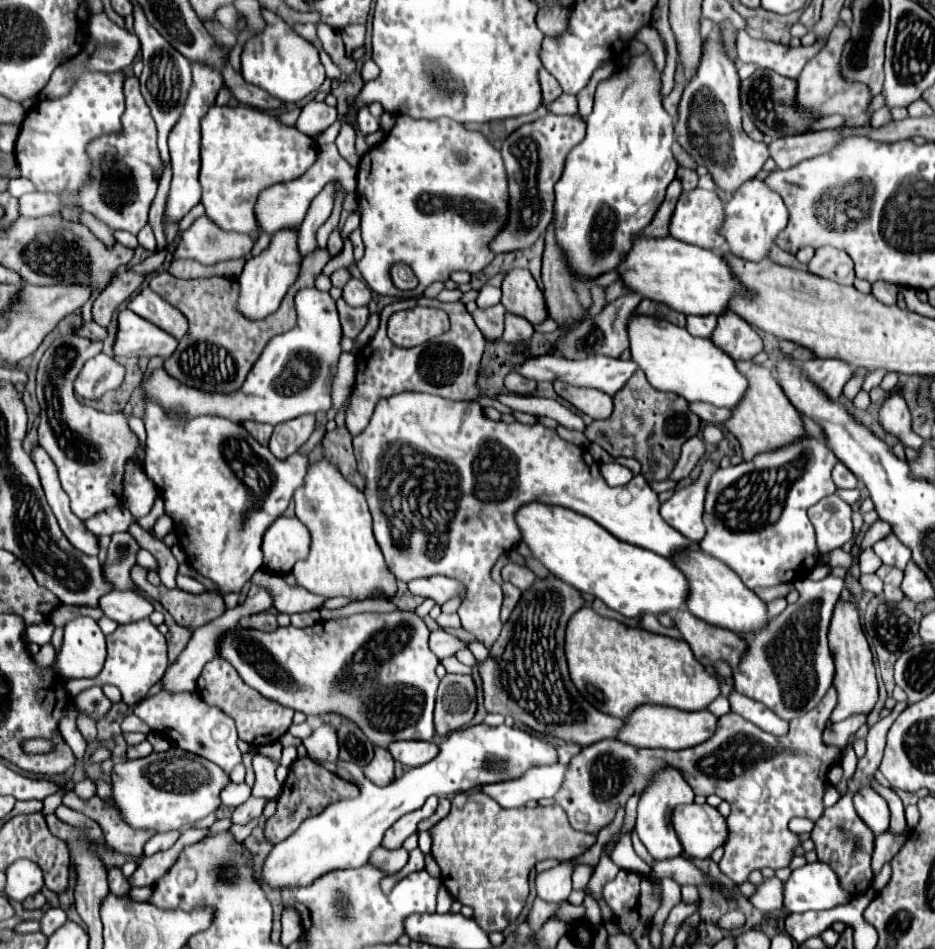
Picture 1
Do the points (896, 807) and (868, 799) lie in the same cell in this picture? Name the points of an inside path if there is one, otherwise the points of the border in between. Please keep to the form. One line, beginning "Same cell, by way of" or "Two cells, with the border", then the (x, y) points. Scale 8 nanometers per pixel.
Two cells, with the border (868, 785), (872, 787), (872, 789), (875, 790), (875, 792), (878, 792), (887, 801), (890, 810), (890, 829)

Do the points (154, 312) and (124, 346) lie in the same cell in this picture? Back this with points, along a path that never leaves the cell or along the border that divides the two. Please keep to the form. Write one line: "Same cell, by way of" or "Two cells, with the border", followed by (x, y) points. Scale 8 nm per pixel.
Two cells, with the border (126, 305), (129, 310), (138, 314), (141, 318), (152, 322), (161, 330), (167, 332), (167, 334), (172, 334), (178, 341)

